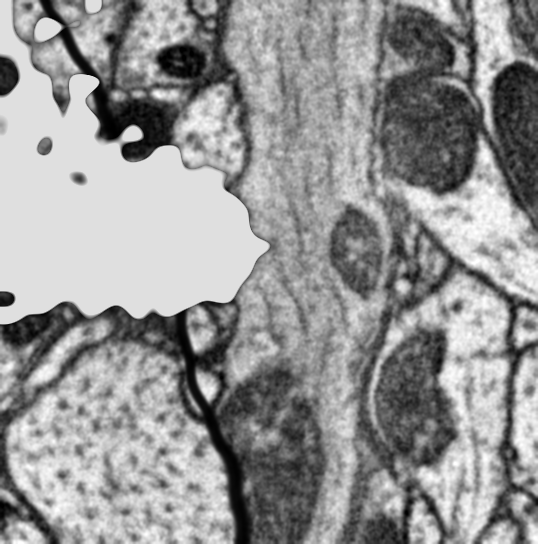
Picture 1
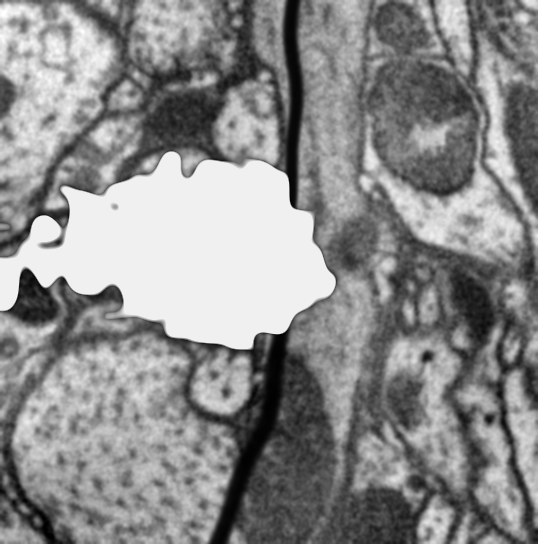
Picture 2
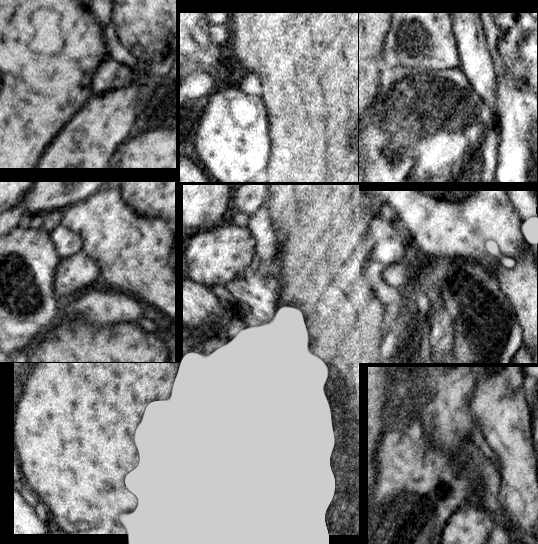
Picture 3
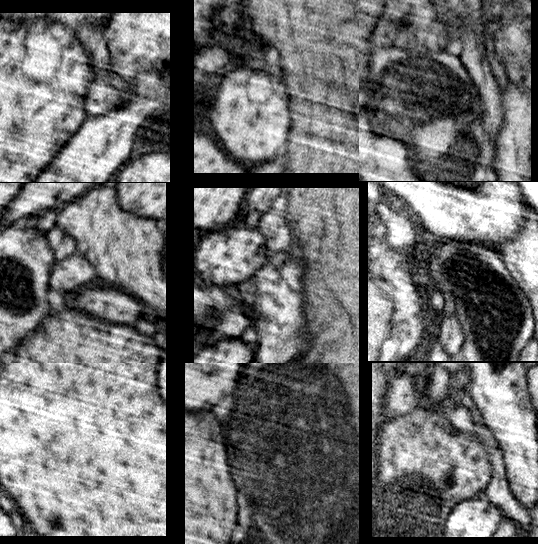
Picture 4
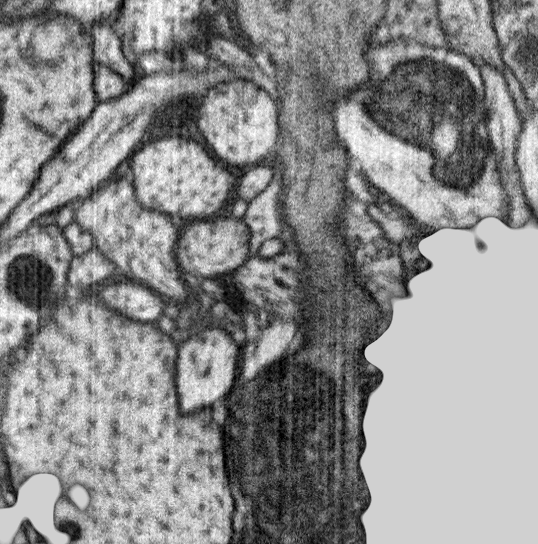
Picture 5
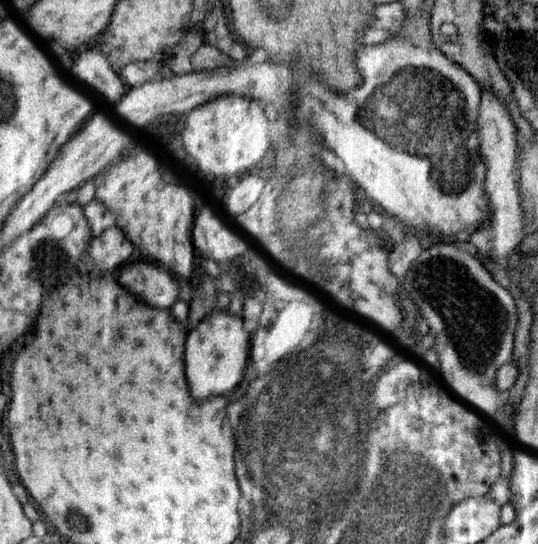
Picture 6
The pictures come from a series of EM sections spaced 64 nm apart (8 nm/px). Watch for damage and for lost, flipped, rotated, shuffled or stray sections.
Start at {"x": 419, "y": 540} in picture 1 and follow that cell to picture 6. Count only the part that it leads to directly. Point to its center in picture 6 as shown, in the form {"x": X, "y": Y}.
{"x": 471, "y": 522}

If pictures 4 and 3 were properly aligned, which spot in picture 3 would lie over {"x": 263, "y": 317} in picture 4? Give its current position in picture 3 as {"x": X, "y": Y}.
{"x": 252, "y": 313}

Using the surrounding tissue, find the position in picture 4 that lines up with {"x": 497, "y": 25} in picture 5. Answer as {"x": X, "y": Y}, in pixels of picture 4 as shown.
{"x": 489, "y": 24}

